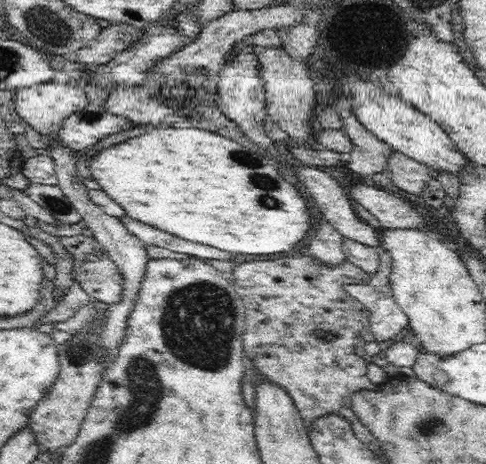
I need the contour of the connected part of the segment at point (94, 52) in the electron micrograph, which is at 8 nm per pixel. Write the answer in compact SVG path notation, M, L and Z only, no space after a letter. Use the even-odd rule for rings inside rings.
M112 25L101 29L98 38L90 45L80 49L78 62L102 64L112 60L120 51L127 49L143 35L143 30L130 25Z

